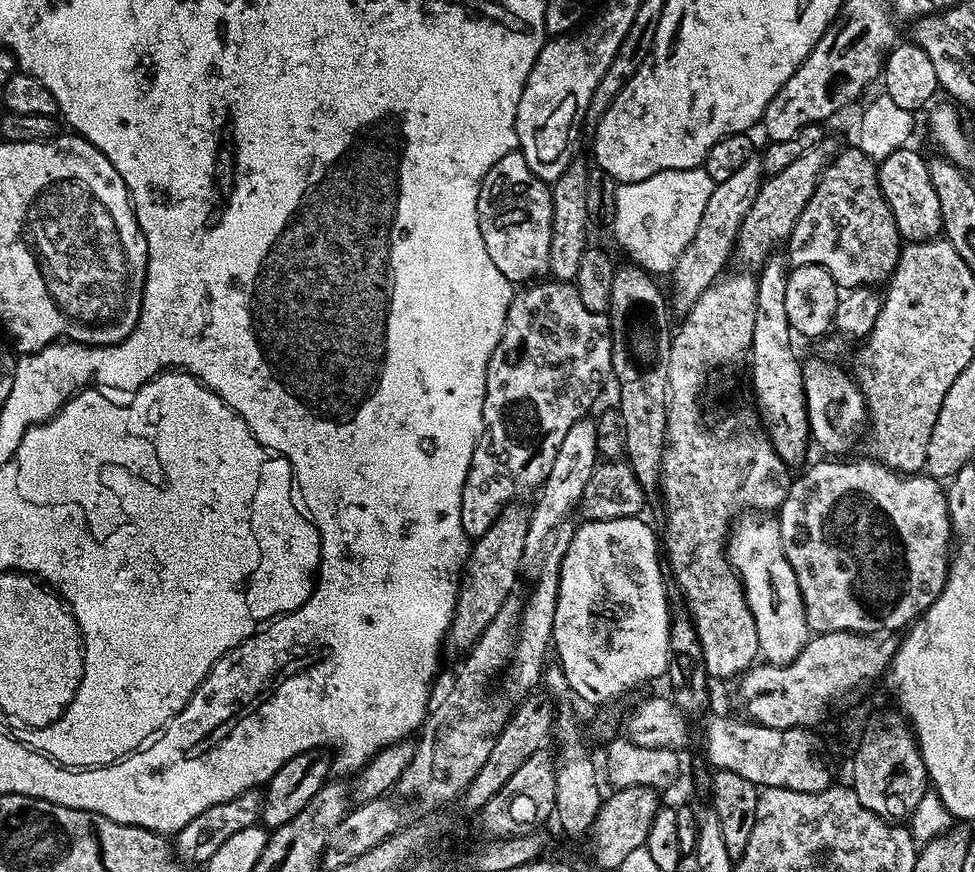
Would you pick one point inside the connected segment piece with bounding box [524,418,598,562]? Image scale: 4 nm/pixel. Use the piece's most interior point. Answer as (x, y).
(577, 458)

